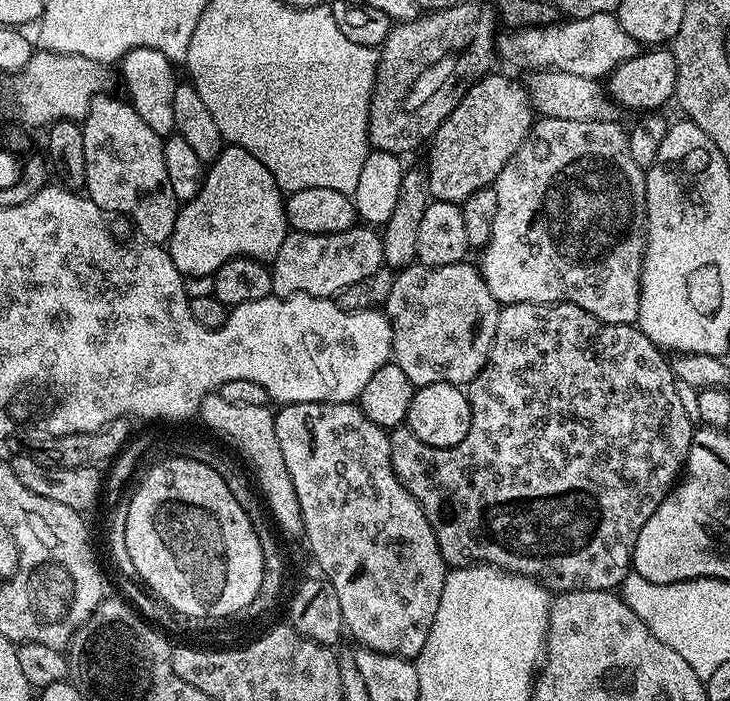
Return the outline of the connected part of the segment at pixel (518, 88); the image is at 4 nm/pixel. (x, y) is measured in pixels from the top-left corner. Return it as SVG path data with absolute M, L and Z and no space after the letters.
M489 74L466 90L462 102L438 126L428 152L428 194L432 200L463 205L470 194L495 185L498 174L532 134L534 109L523 83Z

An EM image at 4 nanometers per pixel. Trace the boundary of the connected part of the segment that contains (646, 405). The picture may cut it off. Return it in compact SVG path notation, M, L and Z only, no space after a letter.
M577 304L503 305L488 360L466 388L468 401L472 403L472 421L466 438L462 438L458 446L435 448L422 442L422 438L414 435L407 426L391 429L388 437L392 469L402 486L406 486L409 494L422 506L449 569L491 564L493 568L503 568L505 572L531 576L557 593L572 592L575 588L619 589L630 574L634 546L638 542L638 534L642 534L642 526L646 526L650 514L658 510L681 475L694 431L694 422L678 399L677 379L672 374L672 365L667 359L664 361L664 356L665 353L650 342L650 338L646 338L636 324L607 324Z

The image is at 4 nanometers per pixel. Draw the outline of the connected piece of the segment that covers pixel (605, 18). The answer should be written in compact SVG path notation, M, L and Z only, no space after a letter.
M613 13L578 16L565 19L563 22L548 24L541 28L505 31L498 40L499 59L504 59L516 68L551 70L600 80L611 76L612 71L622 62L636 57L640 51L640 45L622 28Z

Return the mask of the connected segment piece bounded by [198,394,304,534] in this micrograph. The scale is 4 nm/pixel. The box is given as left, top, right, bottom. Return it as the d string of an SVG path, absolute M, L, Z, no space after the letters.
M210 394L200 403L198 420L201 420L203 427L219 428L229 432L242 446L253 456L256 465L258 483L264 485L264 491L268 494L269 501L274 510L272 519L285 532L303 533L304 518L300 513L298 494L294 490L294 482L290 478L290 470L286 468L286 458L282 458L282 446L278 446L278 434L274 428L276 417L271 407L262 406L234 406L226 402L219 394Z

